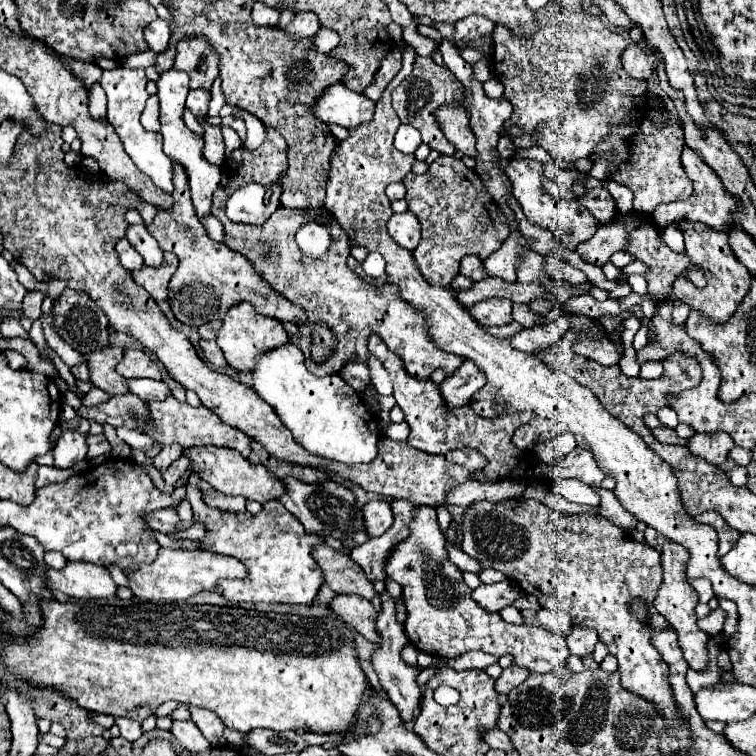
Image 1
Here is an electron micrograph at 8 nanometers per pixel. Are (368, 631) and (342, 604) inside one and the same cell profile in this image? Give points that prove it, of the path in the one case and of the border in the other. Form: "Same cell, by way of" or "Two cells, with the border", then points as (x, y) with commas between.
Same cell, by way of (354, 617)

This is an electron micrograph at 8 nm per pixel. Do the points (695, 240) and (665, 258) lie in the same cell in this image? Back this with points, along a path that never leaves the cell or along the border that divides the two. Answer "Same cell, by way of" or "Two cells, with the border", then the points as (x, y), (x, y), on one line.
Two cells, with the border (669, 299), (673, 283), (678, 278), (686, 277), (695, 287), (701, 289), (708, 285), (704, 271), (690, 260), (685, 251)

